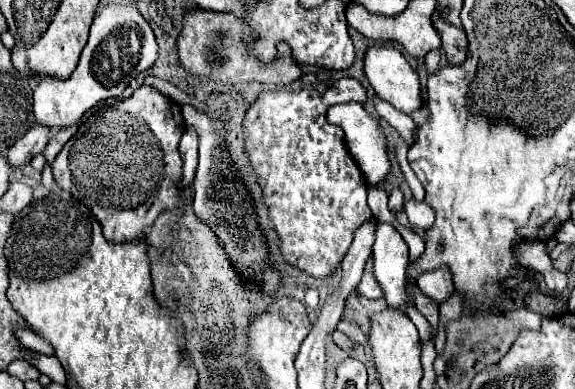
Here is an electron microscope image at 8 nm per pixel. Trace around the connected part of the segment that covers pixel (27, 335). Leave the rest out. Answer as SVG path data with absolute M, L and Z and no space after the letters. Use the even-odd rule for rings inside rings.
M18 328L16 329L16 337L22 345L26 345L25 347L32 351L48 356L54 355L54 348L51 344L33 331Z

